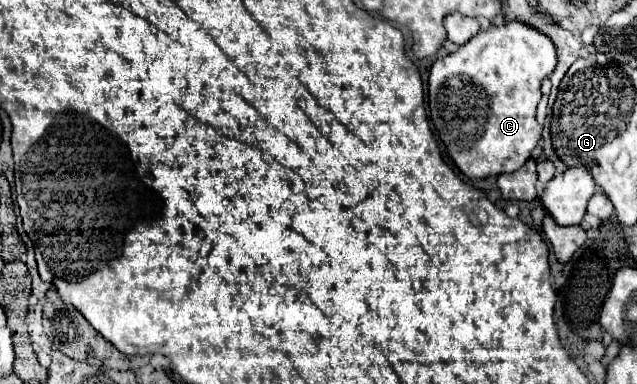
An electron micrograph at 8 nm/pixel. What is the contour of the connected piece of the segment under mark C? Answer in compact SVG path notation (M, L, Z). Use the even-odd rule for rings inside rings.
M514 20L478 32L454 54L438 58L428 78L430 120L454 166L466 178L488 178L518 170L540 140L536 106L540 82L552 74L556 50L548 36Z

